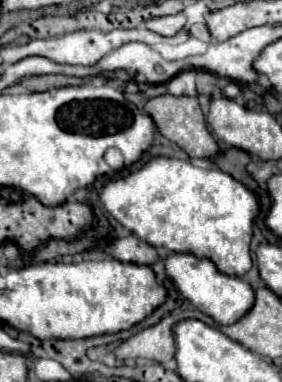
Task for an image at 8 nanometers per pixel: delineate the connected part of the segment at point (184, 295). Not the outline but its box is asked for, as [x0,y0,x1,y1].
[165,253,253,325]

